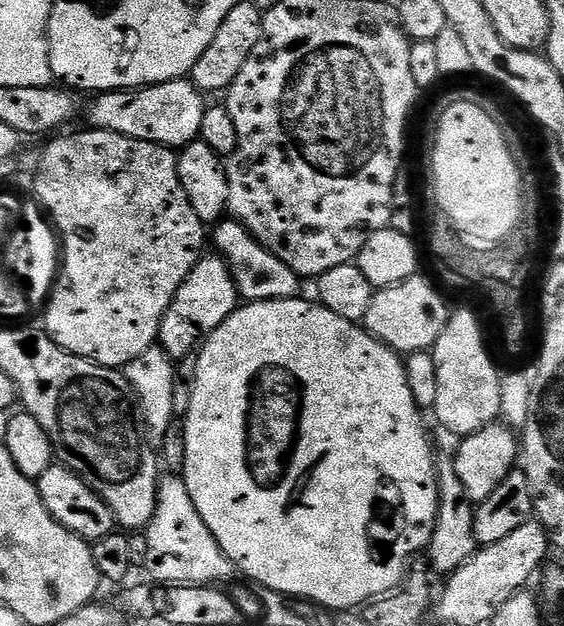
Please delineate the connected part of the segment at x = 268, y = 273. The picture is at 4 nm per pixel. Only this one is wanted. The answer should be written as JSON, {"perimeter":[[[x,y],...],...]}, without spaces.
{"perimeter":[[[223,218],[213,225],[212,244],[215,244],[217,255],[222,257],[232,274],[238,295],[243,301],[255,300],[292,300],[299,295],[300,277],[288,266],[284,266],[243,224],[233,218]]]}

